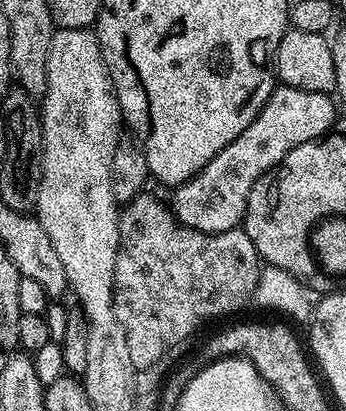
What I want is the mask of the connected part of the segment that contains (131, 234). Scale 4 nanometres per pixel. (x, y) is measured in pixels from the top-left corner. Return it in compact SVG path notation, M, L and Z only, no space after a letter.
M142 192L120 211L119 236L121 243L113 269L113 311L123 328L123 336L127 336L131 364L135 367L155 365L172 346L191 337L208 318L233 314L254 297L263 262L244 228L218 234L192 230L174 218L166 203L164 206L149 192Z

